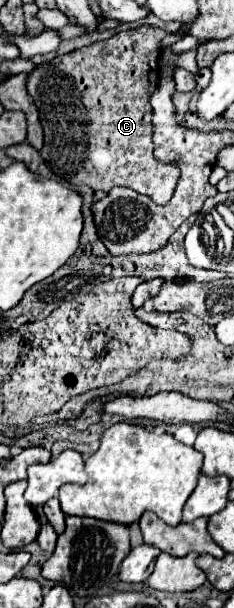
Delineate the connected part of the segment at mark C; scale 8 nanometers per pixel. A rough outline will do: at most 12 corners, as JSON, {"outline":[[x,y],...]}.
{"outline":[[140,26],[28,74],[42,160],[74,186],[166,204]]}

